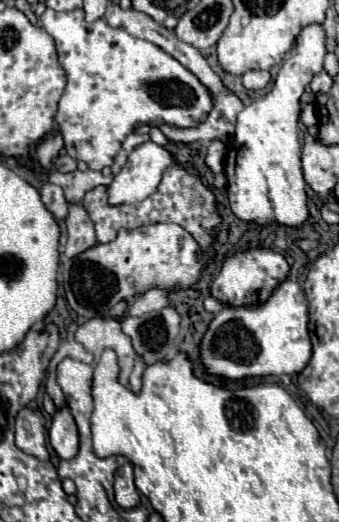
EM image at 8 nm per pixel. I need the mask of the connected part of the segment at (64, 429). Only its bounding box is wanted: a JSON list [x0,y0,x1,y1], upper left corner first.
[48,408,78,460]

